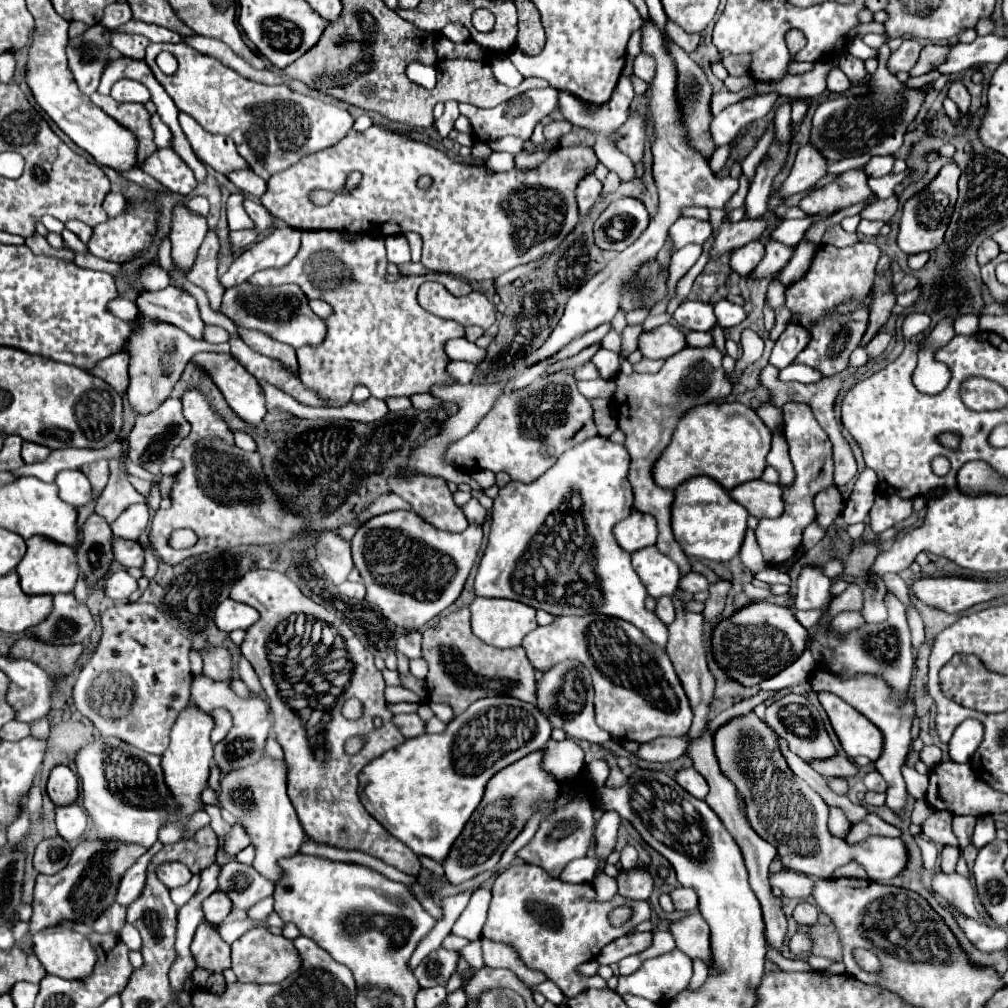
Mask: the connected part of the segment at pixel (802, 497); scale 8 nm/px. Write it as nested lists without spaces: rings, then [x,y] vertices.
[[[788,402],[784,410],[784,438],[790,446],[790,460],[796,470],[796,480],[790,488],[784,488],[784,514],[776,520],[760,520],[756,538],[768,564],[782,564],[792,558],[802,542],[802,530],[814,520],[814,496],[822,488],[832,486],[832,444],[828,434],[818,426],[810,406]]]

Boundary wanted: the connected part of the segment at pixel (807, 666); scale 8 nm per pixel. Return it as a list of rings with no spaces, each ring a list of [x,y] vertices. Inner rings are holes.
[[[804,650],[798,660],[794,660],[786,670],[776,674],[774,678],[768,678],[766,682],[762,682],[760,688],[762,690],[784,690],[788,686],[796,686],[810,676],[810,670],[814,670],[814,666],[816,664],[814,664],[812,652]]]

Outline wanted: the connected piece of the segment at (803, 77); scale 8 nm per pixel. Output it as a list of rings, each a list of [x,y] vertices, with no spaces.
[[[836,58],[826,60],[826,62],[816,62],[812,72],[806,74],[788,74],[784,80],[766,84],[766,82],[756,82],[756,92],[770,92],[776,90],[786,98],[814,98],[826,90],[826,74],[830,68],[834,68],[838,62]]]

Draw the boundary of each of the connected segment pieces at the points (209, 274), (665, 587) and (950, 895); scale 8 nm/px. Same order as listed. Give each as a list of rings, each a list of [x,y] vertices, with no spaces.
[[[208,232],[202,244],[202,250],[198,254],[198,266],[194,266],[194,270],[190,270],[190,282],[204,288],[210,300],[210,308],[214,312],[220,312],[220,304],[222,304],[222,286],[218,282],[216,276],[216,254],[218,254],[218,236],[214,232]]]
[[[646,546],[632,552],[632,566],[652,598],[674,594],[682,578],[678,564],[662,554],[656,546]]]
[[[940,870],[932,878],[932,888],[938,894],[946,896],[948,902],[954,902],[954,906],[958,906],[964,914],[970,914],[970,918],[980,918],[980,922],[986,922],[982,918],[982,914],[978,912],[976,888],[974,888],[970,878],[964,878],[958,872],[946,874],[946,872]]]

